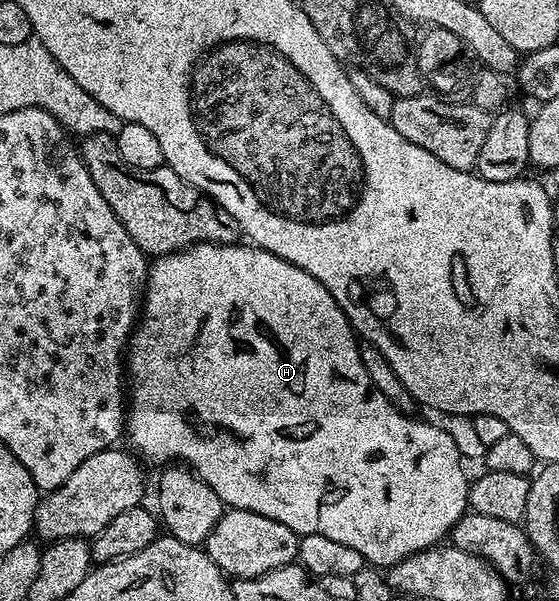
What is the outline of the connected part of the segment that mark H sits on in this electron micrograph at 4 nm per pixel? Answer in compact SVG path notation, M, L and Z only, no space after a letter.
M243 242L234 243L196 243L193 247L185 247L182 251L175 251L169 255L161 255L151 260L148 269L148 282L144 284L144 294L142 296L142 314L139 316L138 322L132 332L132 338L126 348L126 443L133 452L145 464L160 463L159 465L180 464L202 477L202 481L206 481L206 485L210 485L210 489L214 489L214 493L218 493L218 497L224 502L225 508L233 511L249 511L250 513L262 513L262 517L270 517L270 521L278 521L282 525L286 525L286 529L290 529L294 534L301 535L321 535L322 537L330 537L334 541L339 541L342 545L350 545L350 549L358 549L358 553L362 553L365 564L381 569L393 567L398 561L402 561L411 555L417 555L419 551L425 551L428 547L435 547L441 542L443 537L451 536L452 527L465 515L469 510L468 506L468 489L470 486L470 475L464 472L465 464L462 462L461 455L454 440L450 437L450 433L445 431L443 426L435 427L432 423L423 423L420 419L411 419L408 413L401 408L396 407L384 394L374 385L374 381L370 381L370 373L366 373L366 365L362 365L362 357L360 356L361 344L358 342L358 336L352 329L352 322L346 317L346 313L338 305L338 301L334 301L334 297L330 297L330 293L326 289L326 285L322 285L322 281L318 281L314 277L310 277L310 273L306 273L302 269L298 269L298 265L290 265L290 261L286 261L282 257L278 257L269 251L263 251L261 247L255 245L247 245L243 247Z

